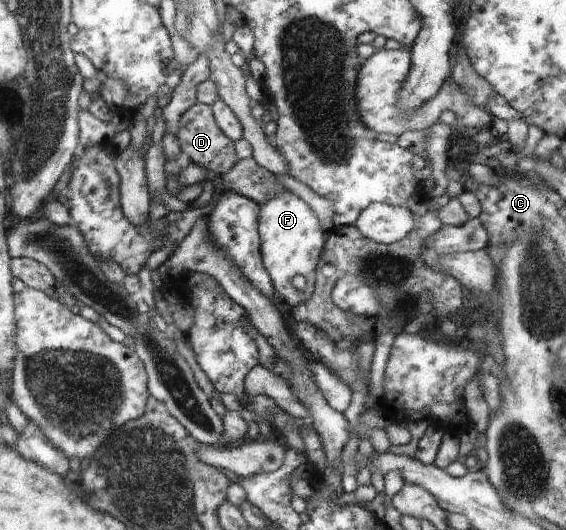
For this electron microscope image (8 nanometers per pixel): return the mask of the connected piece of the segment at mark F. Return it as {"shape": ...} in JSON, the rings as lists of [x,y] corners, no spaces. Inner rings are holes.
{"shape":[[[284,190],[260,206],[258,233],[263,265],[274,289],[291,307],[306,303],[313,295],[317,263],[323,253],[327,235],[321,228],[317,215],[303,199]],[[297,275],[305,279],[303,289],[297,290],[293,286],[292,279]]]}

